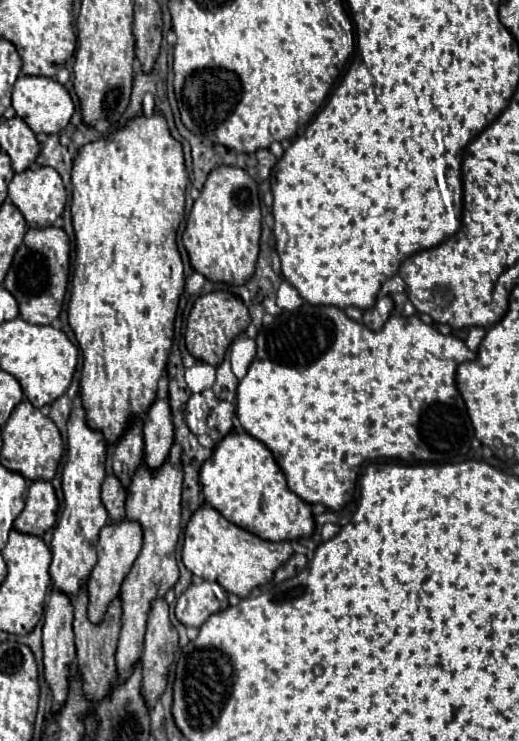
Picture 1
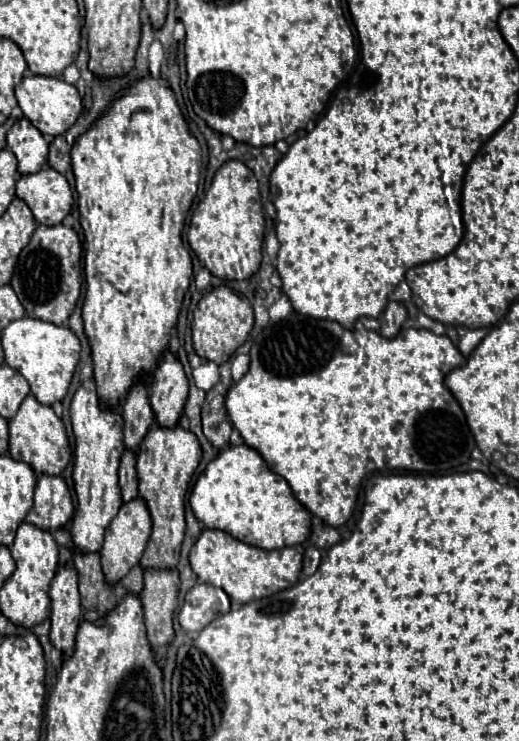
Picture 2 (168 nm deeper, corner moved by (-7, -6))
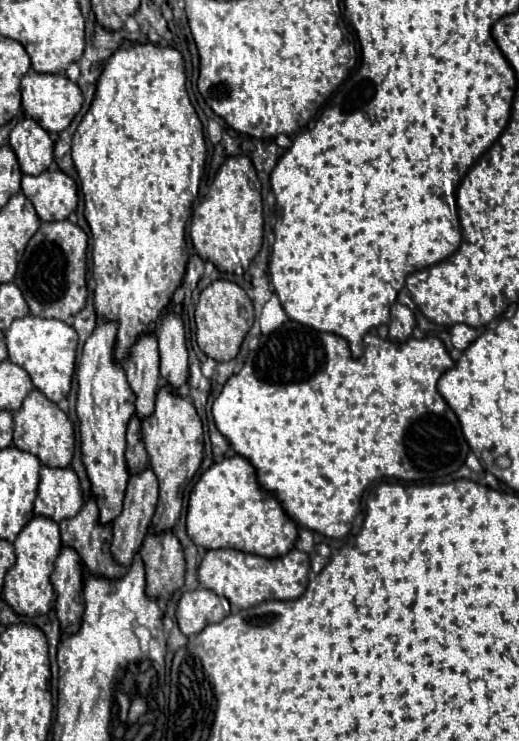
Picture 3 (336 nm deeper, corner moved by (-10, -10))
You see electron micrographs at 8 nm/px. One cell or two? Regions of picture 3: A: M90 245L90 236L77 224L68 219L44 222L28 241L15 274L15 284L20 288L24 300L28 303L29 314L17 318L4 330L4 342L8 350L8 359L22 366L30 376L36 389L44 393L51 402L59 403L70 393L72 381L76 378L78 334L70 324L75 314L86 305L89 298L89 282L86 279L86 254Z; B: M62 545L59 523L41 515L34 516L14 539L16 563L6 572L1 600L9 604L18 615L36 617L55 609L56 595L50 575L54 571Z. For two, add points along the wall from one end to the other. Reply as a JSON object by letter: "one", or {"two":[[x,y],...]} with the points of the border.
{"A":{"two":[[29,314],[54,317],[69,322]]},"B":"one"}

